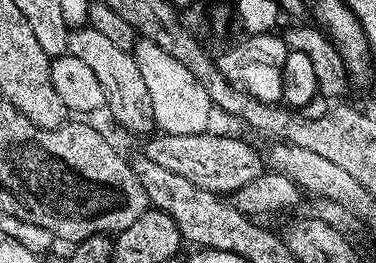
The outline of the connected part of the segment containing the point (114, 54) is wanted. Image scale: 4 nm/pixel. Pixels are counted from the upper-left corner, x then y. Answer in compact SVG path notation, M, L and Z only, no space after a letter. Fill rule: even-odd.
M89 26L76 28L68 38L66 52L80 58L100 78L100 87L104 90L105 107L110 108L116 123L124 128L151 128L155 127L154 111L152 110L152 94L148 94L148 85L140 75L140 66L136 66L133 51L116 46L100 30Z

